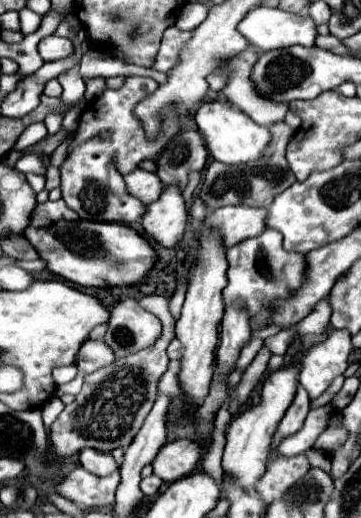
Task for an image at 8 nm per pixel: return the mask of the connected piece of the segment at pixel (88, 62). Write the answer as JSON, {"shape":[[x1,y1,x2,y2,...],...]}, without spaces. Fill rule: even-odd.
{"shape":[[92,50,82,56,80,66,82,78,110,78,110,76,144,76,151,77,157,83,163,84,167,80,167,74,158,72,153,68,142,68,134,64,122,64,118,58,112,58,100,50]]}

